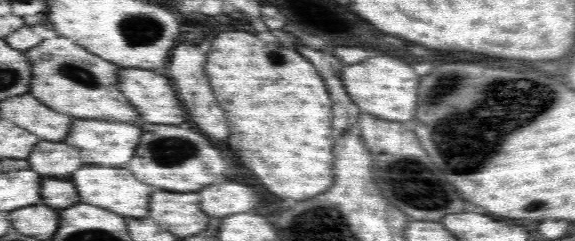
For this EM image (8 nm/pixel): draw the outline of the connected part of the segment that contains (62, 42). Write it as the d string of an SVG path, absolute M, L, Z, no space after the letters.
M55 33L51 38L45 39L43 43L39 43L39 47L25 51L25 55L31 61L31 75L33 75L31 95L35 99L39 99L43 105L51 107L53 111L79 117L79 119L87 117L87 119L139 121L139 113L135 111L136 107L131 107L131 103L127 103L125 95L115 89L119 67L115 67L113 63L107 63L105 59L99 59L99 55L85 51L72 39Z

